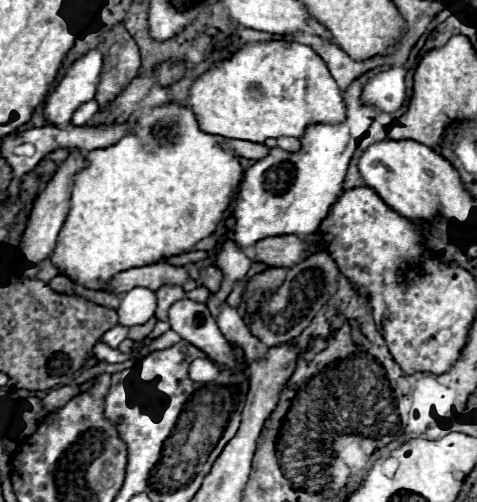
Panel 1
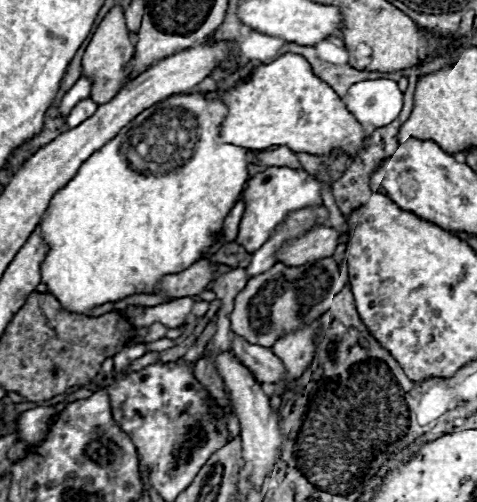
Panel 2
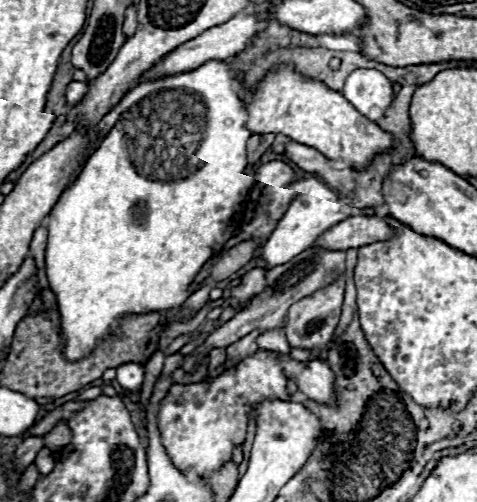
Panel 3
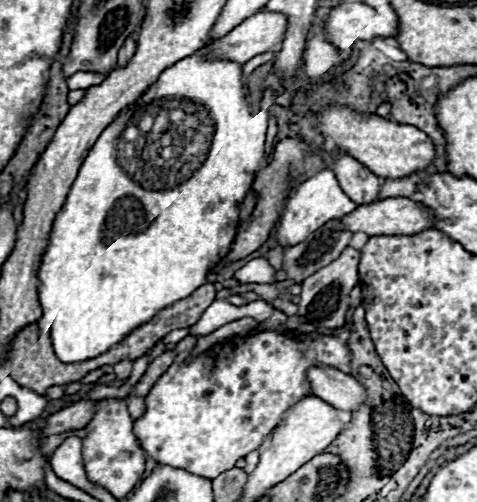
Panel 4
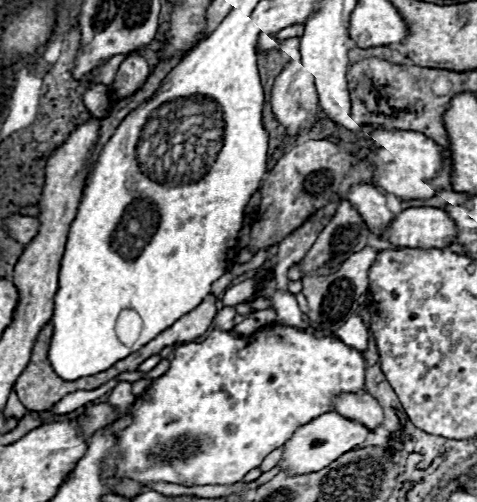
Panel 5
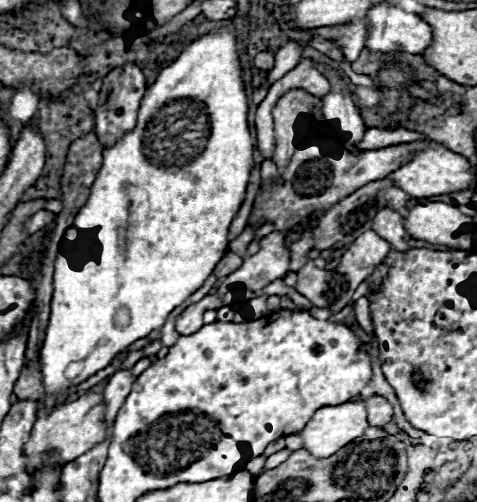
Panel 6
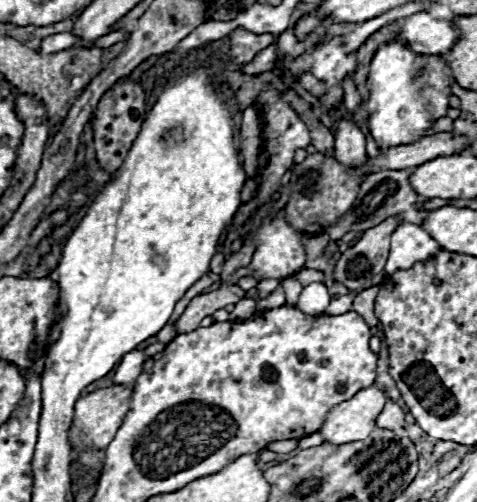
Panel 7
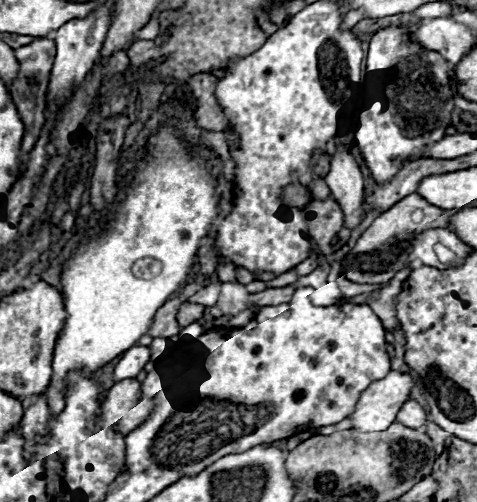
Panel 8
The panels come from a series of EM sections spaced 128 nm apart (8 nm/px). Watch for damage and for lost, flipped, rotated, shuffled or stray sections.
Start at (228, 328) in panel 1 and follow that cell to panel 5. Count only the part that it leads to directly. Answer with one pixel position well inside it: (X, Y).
(363, 408)

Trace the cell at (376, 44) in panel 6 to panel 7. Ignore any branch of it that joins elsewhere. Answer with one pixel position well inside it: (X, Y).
(425, 34)

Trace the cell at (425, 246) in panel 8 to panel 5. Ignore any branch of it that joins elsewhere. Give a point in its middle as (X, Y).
(369, 201)

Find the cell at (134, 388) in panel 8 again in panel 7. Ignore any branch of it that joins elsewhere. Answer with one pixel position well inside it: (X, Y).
(98, 417)

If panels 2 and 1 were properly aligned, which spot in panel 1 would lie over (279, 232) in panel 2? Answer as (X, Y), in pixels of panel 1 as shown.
(282, 225)

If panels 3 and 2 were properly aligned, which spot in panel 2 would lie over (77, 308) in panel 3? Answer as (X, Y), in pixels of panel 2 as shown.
(67, 312)

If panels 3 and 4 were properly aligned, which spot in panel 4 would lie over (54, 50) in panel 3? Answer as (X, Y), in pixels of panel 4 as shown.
(55, 60)

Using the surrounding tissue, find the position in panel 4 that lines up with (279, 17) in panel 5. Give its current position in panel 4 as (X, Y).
(279, 30)

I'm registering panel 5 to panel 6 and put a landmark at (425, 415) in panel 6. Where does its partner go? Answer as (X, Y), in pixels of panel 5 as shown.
(431, 421)

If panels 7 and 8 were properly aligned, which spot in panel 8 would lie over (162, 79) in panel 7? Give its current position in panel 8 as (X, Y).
(153, 84)

